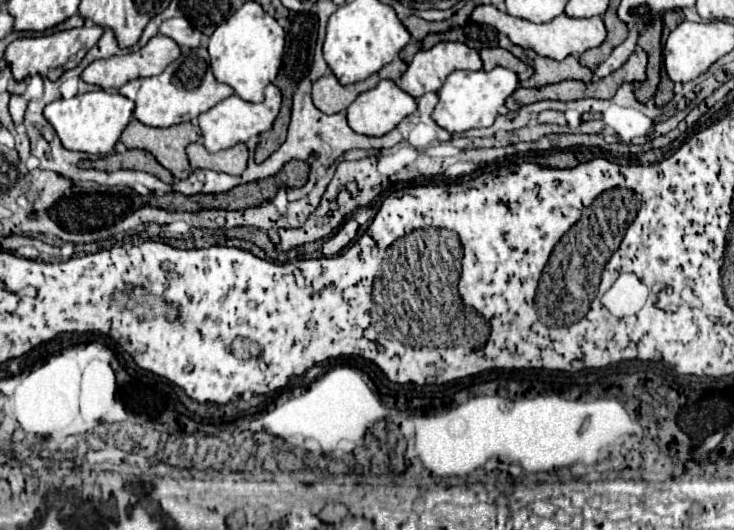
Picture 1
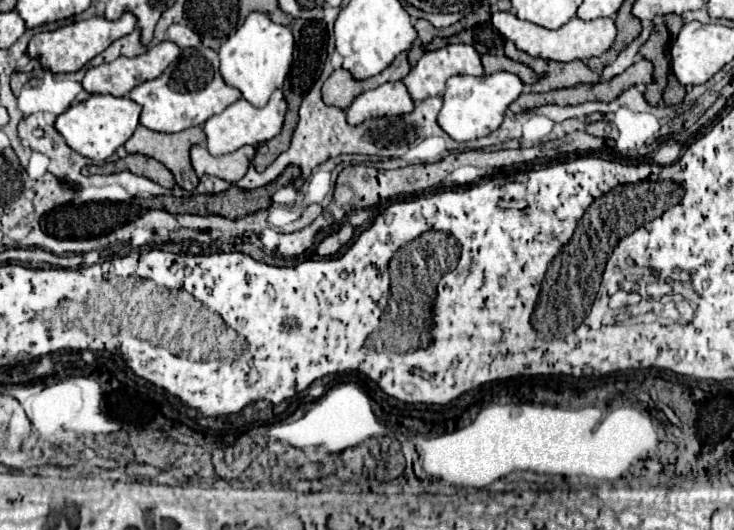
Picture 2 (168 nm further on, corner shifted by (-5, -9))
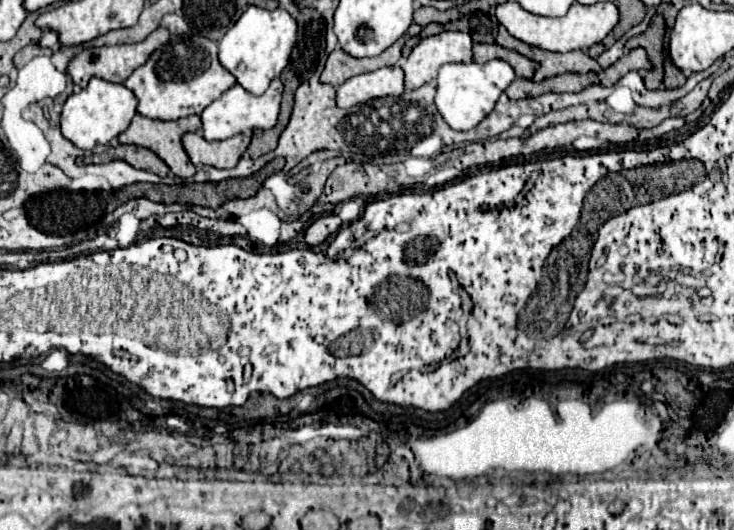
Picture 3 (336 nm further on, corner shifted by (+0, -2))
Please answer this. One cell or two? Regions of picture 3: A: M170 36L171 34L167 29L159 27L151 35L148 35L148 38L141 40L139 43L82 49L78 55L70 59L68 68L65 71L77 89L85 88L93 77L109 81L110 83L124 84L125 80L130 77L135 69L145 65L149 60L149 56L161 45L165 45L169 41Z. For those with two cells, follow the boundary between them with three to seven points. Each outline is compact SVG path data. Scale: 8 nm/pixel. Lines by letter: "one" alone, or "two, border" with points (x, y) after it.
A: one

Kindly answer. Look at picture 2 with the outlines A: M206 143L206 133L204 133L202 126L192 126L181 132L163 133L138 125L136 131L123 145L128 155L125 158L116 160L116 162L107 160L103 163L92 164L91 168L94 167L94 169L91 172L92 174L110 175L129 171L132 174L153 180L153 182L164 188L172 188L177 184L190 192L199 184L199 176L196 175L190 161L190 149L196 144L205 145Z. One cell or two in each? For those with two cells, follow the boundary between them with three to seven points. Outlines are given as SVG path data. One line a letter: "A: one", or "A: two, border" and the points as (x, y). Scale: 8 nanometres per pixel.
A: two, border (128, 154), (143, 153), (154, 157), (171, 173), (176, 183)

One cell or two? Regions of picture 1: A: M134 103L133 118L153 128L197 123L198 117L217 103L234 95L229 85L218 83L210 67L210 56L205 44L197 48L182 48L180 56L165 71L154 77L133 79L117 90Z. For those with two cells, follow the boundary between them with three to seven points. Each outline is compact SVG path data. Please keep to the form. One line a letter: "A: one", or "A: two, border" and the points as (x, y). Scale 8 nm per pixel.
A: one

